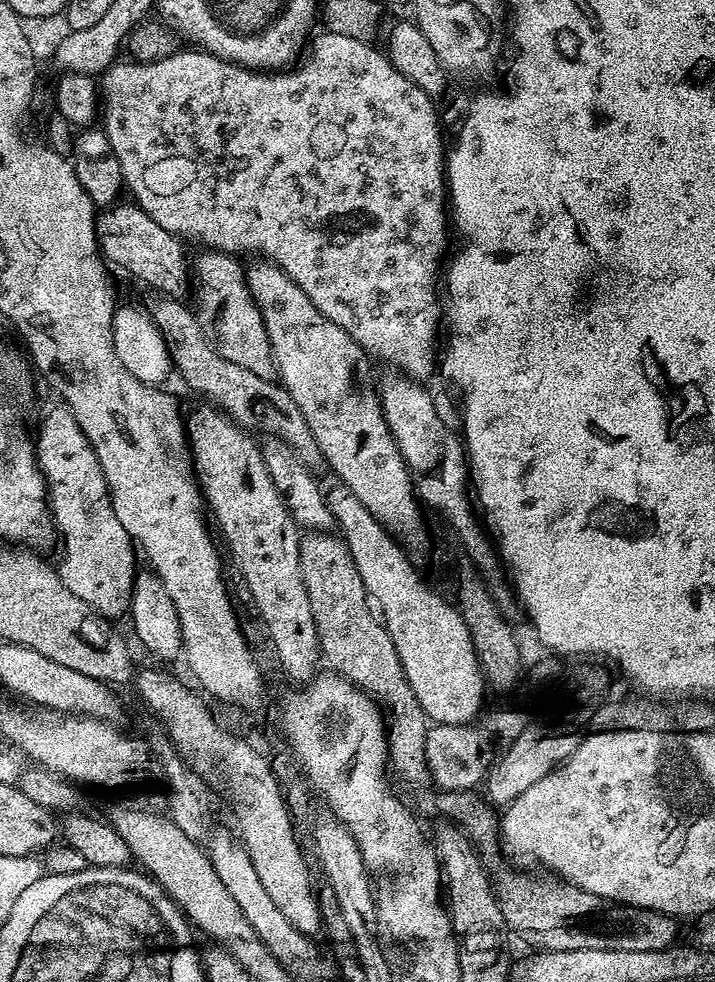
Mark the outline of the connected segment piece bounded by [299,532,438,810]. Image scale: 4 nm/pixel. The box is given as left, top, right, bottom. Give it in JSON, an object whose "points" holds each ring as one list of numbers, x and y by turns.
{"points":[[328,532,305,533,299,544,299,568,307,597,310,598,310,610,313,611,325,663,329,663,337,675,363,689,386,709,391,771,395,779,397,776,404,783,405,790,412,795,411,803,417,809,435,809,438,792,424,753,430,721,422,710,422,702,418,702,418,694,414,694,408,685,408,678,398,658,398,650,394,650,388,629,368,606,370,602,365,584,354,566,348,545,341,537]]}

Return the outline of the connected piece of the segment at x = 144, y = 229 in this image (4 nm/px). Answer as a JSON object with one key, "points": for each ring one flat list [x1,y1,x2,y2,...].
{"points":[[118,202,103,209,96,219,96,238,99,242,101,255,111,264,118,265,136,279,148,284,160,291,167,299,183,299,184,291,190,288,190,262,186,258,180,238,162,229,162,226,154,222,139,205,132,202]]}

